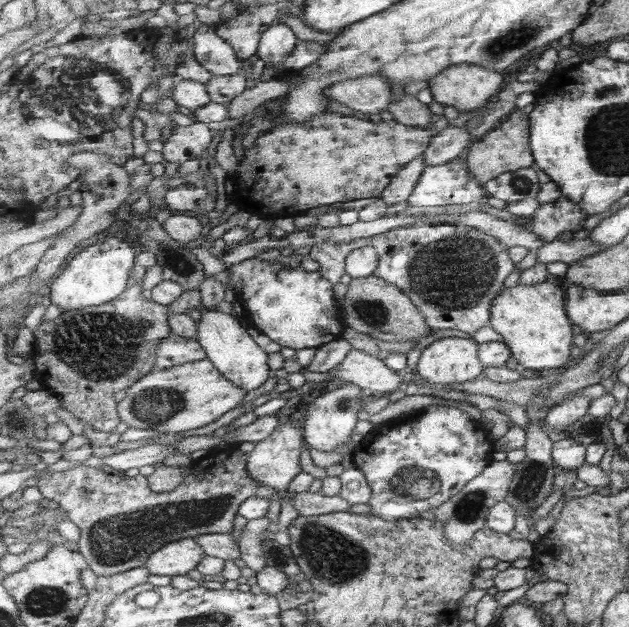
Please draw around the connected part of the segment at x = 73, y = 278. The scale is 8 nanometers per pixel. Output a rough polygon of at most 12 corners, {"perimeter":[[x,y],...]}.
{"perimeter":[[120,235],[86,243],[51,285],[64,311],[128,288],[138,249]]}

